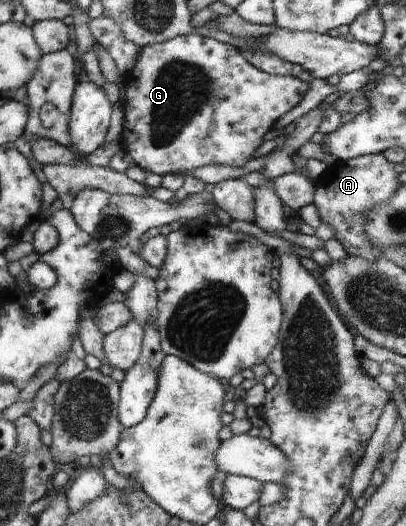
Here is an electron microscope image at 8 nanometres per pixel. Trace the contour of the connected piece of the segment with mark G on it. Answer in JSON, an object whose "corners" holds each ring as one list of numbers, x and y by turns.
{"corners":[[181,35,165,43,157,43,151,46,145,46,139,49,135,66,123,78,125,85,125,97,123,98,123,110,125,113,125,126,121,131,119,139,122,150,133,158,133,162,143,170,150,171,160,176,168,174,177,174,181,171,190,173,192,170,204,167,205,165,229,165,230,167,243,167,245,163,253,160,253,155,257,153,257,149,264,143,263,137,273,129,273,125,278,119,299,105,305,95,310,90,310,85,297,77,268,75,263,71,253,67,243,59,243,55,239,50,227,43,221,43,211,37,203,37,202,35]]}

